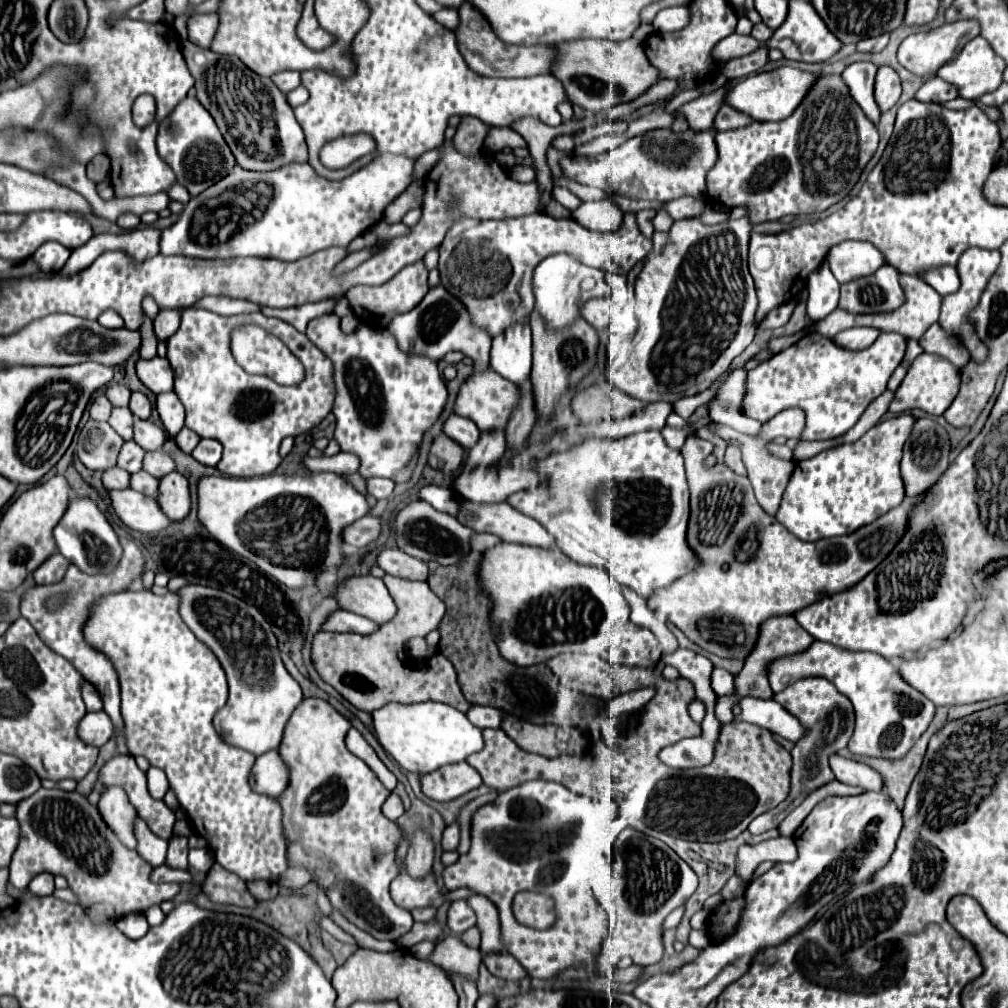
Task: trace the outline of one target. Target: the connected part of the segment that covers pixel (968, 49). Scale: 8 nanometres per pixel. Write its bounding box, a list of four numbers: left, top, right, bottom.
[936,39,1006,99]

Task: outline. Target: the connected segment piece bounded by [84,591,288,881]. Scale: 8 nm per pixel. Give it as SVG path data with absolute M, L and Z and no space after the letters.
M152 591L108 593L92 603L92 613L84 623L84 641L106 655L118 671L122 717L126 723L126 743L130 755L144 755L152 767L166 773L180 805L188 811L194 831L210 843L214 859L244 881L278 881L286 867L286 849L280 825L280 805L276 799L258 795L250 789L248 777L256 757L244 749L226 745L214 731L212 717L226 705L228 685L224 669L216 655L196 639L178 613L180 597L176 593L154 595Z

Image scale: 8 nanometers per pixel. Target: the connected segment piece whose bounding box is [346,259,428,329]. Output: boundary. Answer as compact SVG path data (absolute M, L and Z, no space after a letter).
M420 259L420 261L412 263L410 267L404 267L400 273L396 273L384 285L378 285L378 287L354 285L354 287L350 287L350 291L346 291L346 299L350 301L350 307L362 325L386 329L396 315L412 311L424 299L426 293L428 293L428 269L424 267L424 261Z

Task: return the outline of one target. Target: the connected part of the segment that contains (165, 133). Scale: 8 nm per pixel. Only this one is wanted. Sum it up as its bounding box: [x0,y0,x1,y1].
[156,97,236,197]

